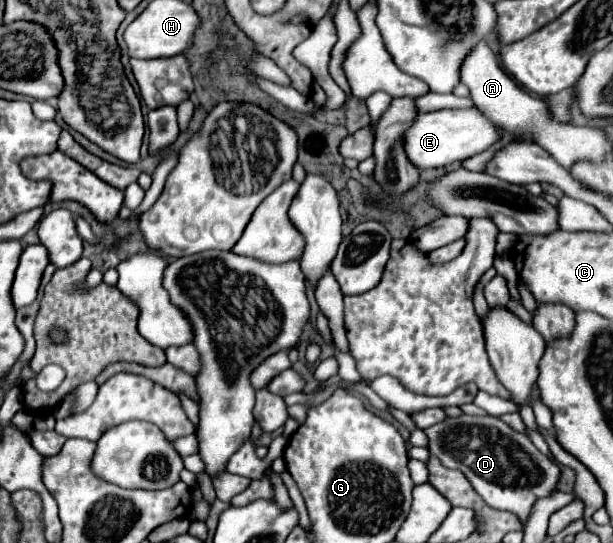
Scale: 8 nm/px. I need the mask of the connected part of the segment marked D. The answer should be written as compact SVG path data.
M447 417L427 427L425 435L429 437L427 449L431 455L445 467L459 469L487 505L517 515L523 525L529 519L533 503L557 489L561 477L559 465L543 455L525 433L517 433L497 417Z

